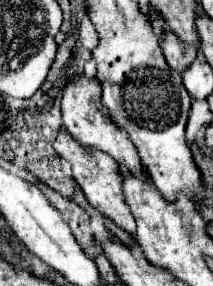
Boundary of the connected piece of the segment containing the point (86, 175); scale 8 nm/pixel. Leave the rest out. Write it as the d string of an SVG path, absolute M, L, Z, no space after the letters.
M59 130L57 140L53 142L55 152L65 158L71 164L73 170L73 178L77 180L77 184L81 186L87 202L97 208L101 214L105 214L109 220L113 220L117 226L121 226L127 234L135 234L135 218L125 202L125 194L123 194L123 178L119 174L117 162L113 158L109 158L109 154L101 152L101 150L83 150L73 138L69 138L67 132Z

